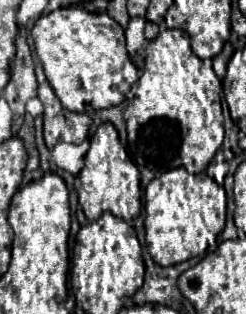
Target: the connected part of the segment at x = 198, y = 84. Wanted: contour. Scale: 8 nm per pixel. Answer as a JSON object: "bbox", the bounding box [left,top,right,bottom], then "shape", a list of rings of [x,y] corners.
{"bbox":[124,28,224,176],"shape":[[[162,28],[158,38],[148,42],[144,50],[142,76],[133,99],[124,110],[124,120],[128,126],[128,152],[138,166],[146,166],[156,176],[178,166],[184,166],[191,174],[198,174],[208,166],[224,140],[224,118],[220,106],[222,82],[214,70],[208,64],[204,66],[204,60],[192,52],[186,32],[180,28],[174,28],[172,32],[170,30],[172,28]]]}

